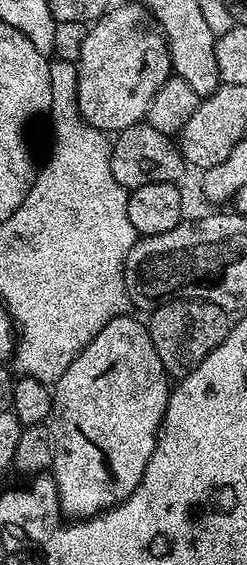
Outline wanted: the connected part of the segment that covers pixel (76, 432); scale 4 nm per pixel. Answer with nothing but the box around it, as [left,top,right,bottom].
[48,313,172,521]

